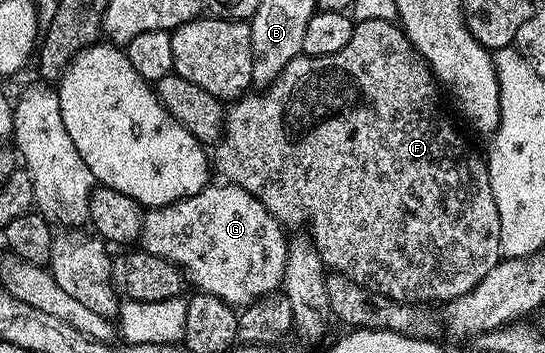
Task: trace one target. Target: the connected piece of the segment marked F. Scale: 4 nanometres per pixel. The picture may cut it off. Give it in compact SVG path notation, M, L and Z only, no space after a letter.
M364 20L358 22L352 32L352 40L348 40L348 44L344 44L344 48L340 48L340 52L332 52L328 56L320 56L312 58L309 56L299 56L293 58L291 62L284 68L284 72L280 72L280 76L276 76L276 80L272 85L265 87L261 92L250 92L245 96L237 99L233 103L234 106L225 111L224 121L222 123L222 136L212 146L212 166L215 171L219 170L223 174L227 183L244 188L244 192L248 192L252 196L256 196L256 200L260 200L260 204L264 204L264 208L282 224L283 227L298 226L301 222L307 222L310 225L308 237L314 241L314 247L320 252L322 257L322 265L329 268L335 274L341 274L343 278L349 280L353 285L363 286L377 294L388 296L397 302L412 302L415 304L445 304L452 301L456 297L464 296L465 293L471 293L480 280L495 268L500 257L503 255L500 248L500 212L496 212L496 200L492 196L492 184L490 183L490 173L486 171L486 163L480 157L477 158L472 151L466 147L464 139L458 135L458 130L452 123L446 119L446 114L442 111L442 102L438 99L438 90L440 91L440 83L434 77L434 73L430 70L430 65L420 56L418 49L408 40L408 36L403 32L401 25L394 22L385 22L384 20Z

